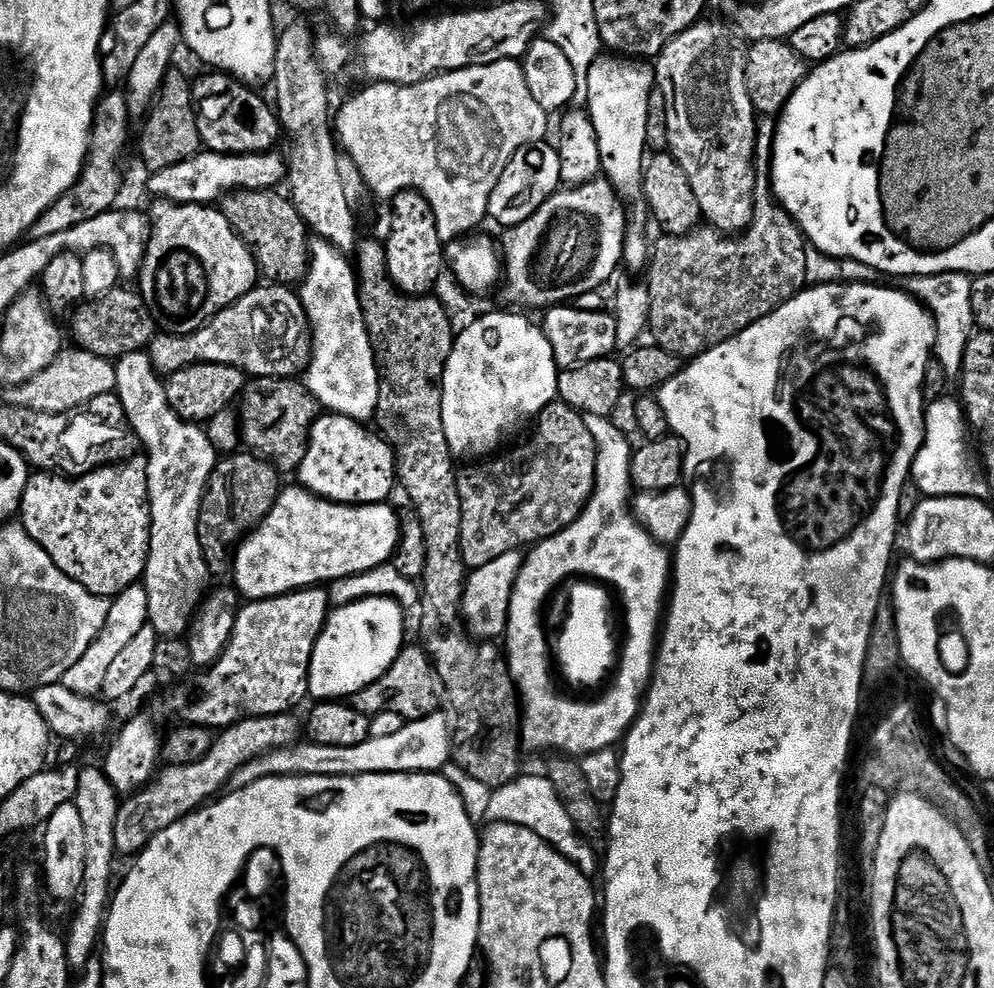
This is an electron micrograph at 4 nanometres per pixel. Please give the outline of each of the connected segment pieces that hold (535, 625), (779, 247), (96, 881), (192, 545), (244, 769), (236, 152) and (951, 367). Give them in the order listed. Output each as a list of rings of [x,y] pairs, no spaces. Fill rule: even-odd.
[[[584,416],[584,421],[586,430],[590,430],[596,443],[596,489],[592,491],[592,496],[584,507],[584,513],[570,527],[548,540],[543,540],[525,555],[524,565],[520,567],[520,573],[512,588],[512,597],[508,603],[508,630],[506,633],[508,673],[512,676],[512,682],[522,705],[520,734],[523,747],[525,749],[537,748],[540,752],[552,752],[550,754],[563,754],[568,758],[583,758],[591,755],[592,752],[616,748],[627,736],[628,729],[639,716],[648,685],[652,682],[658,652],[658,637],[662,631],[662,617],[666,612],[666,597],[670,592],[670,577],[674,572],[674,564],[669,553],[668,556],[664,553],[667,552],[665,545],[657,544],[656,539],[646,531],[630,511],[630,501],[634,496],[632,483],[632,453],[634,450],[630,442],[622,438],[622,430],[618,430],[618,426],[614,426],[609,417]]]
[[[771,203],[757,206],[752,225],[741,236],[719,236],[714,229],[701,226],[686,236],[661,235],[661,240],[651,245],[646,287],[649,290],[648,328],[650,336],[656,339],[653,340],[655,347],[681,358],[701,356],[804,291],[808,284],[804,233],[779,203]]]
[[[84,766],[79,771],[80,777],[74,803],[79,816],[82,817],[82,827],[86,838],[86,874],[82,878],[78,903],[75,905],[77,906],[76,917],[72,920],[64,945],[68,966],[72,970],[85,968],[98,952],[98,941],[102,936],[106,913],[110,907],[110,897],[114,892],[112,863],[118,860],[114,826],[122,803],[116,788],[99,767],[85,768]]]
[[[137,350],[121,356],[115,361],[115,365],[115,393],[126,410],[128,425],[135,432],[148,462],[148,509],[152,511],[152,533],[148,561],[142,577],[148,599],[148,624],[160,638],[180,638],[192,627],[192,618],[197,608],[203,604],[210,588],[210,573],[206,566],[206,558],[202,554],[202,546],[198,542],[198,518],[204,489],[207,488],[208,479],[218,463],[218,451],[211,444],[207,431],[199,423],[182,419],[172,409],[166,398],[164,380],[153,366],[152,357],[147,351]]]
[[[443,711],[422,720],[407,721],[392,737],[369,737],[364,743],[352,747],[324,747],[311,742],[298,742],[290,747],[276,748],[258,759],[252,759],[234,772],[226,785],[228,792],[240,792],[254,782],[270,776],[361,776],[368,773],[410,773],[441,771],[451,759],[451,725]]]
[[[219,70],[213,71],[212,76],[204,76],[192,84],[192,105],[196,108],[196,121],[200,131],[200,143],[207,151],[220,153],[224,156],[246,156],[256,153],[270,152],[277,147],[282,129],[280,117],[274,111],[273,105],[268,104],[259,96],[259,91],[239,81],[231,74]]]
[[[947,272],[937,276],[910,276],[903,281],[903,291],[916,297],[936,323],[935,359],[944,367],[949,378],[959,377],[968,342],[974,335],[976,319],[972,313],[973,277],[966,272]]]

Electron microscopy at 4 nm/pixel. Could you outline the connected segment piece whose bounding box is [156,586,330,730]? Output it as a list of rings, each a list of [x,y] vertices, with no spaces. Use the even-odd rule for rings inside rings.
[[[317,586],[315,588],[301,588],[299,592],[287,592],[284,596],[276,596],[272,600],[253,600],[245,603],[243,607],[236,613],[236,621],[234,622],[234,630],[230,642],[225,646],[223,654],[217,658],[216,663],[197,671],[191,677],[192,684],[189,682],[180,682],[175,685],[167,694],[168,697],[157,706],[156,712],[160,716],[173,716],[181,725],[193,726],[209,730],[223,730],[229,728],[230,725],[236,724],[239,720],[247,720],[249,716],[283,716],[291,713],[292,708],[299,706],[303,700],[309,699],[308,695],[308,671],[310,670],[310,662],[312,661],[312,651],[316,645],[316,639],[320,637],[320,631],[328,623],[330,615],[330,592],[327,587]]]

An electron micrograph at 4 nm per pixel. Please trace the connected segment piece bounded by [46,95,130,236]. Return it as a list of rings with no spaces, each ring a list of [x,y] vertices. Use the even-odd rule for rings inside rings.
[[[123,95],[108,96],[97,103],[92,134],[88,138],[88,155],[84,173],[76,185],[65,192],[60,201],[54,204],[54,218],[46,218],[46,232],[57,236],[59,232],[69,232],[78,228],[82,222],[111,212],[117,207],[116,199],[120,196],[120,155],[124,152],[124,143],[128,140],[130,117]]]

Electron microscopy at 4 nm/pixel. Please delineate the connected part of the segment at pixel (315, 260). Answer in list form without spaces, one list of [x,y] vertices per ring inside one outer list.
[[[327,242],[311,245],[308,269],[298,288],[298,295],[312,330],[312,360],[303,373],[303,383],[314,394],[321,409],[338,416],[349,416],[351,420],[368,422],[375,417],[380,401],[380,381],[382,369],[378,363],[378,353],[372,343],[368,327],[364,321],[364,311],[360,305],[360,290],[351,263],[345,253]]]

